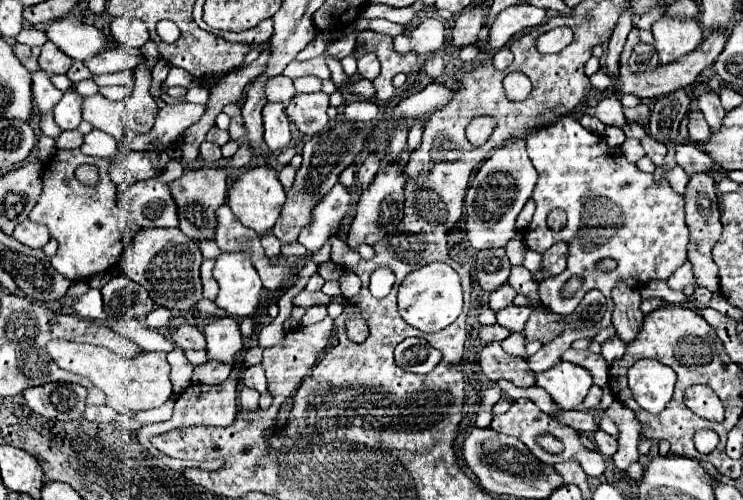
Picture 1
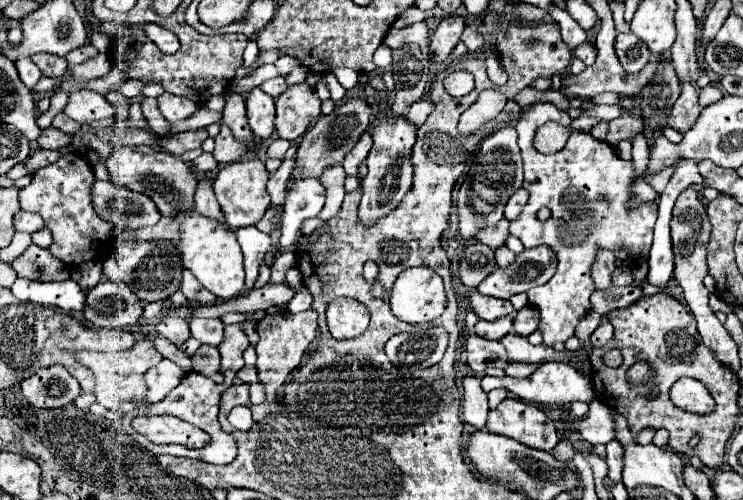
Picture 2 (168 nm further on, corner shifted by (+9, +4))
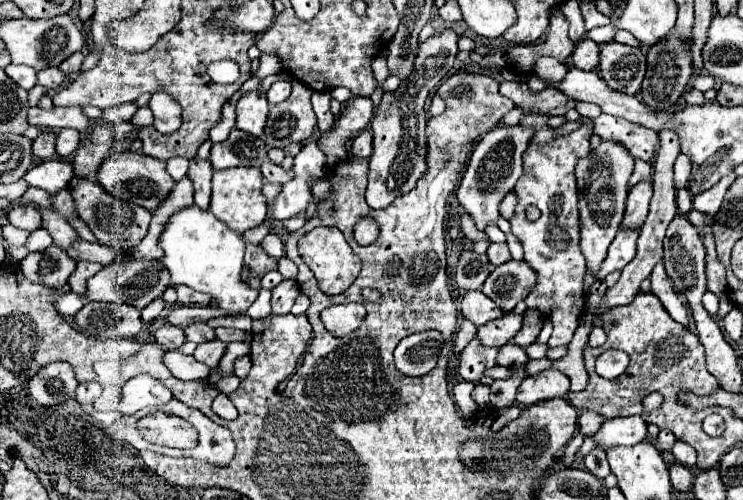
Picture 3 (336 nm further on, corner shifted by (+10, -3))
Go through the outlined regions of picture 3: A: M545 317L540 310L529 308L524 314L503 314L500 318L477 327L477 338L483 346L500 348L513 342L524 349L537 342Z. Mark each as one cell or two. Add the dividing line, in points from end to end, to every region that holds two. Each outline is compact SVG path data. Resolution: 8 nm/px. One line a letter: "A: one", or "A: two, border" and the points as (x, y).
A: two, border (523, 314), (521, 325), (511, 338), (512, 341)

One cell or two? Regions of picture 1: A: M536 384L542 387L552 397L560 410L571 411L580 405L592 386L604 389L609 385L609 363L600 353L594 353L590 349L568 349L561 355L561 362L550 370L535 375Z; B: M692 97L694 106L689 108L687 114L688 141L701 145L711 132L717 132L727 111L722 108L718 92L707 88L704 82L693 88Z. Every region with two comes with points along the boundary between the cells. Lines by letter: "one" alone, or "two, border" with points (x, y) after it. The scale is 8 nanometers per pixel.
A: two, border (561, 361), (565, 360), (582, 366), (589, 373), (593, 385)
B: two, border (693, 106), (696, 106), (701, 111), (711, 131)

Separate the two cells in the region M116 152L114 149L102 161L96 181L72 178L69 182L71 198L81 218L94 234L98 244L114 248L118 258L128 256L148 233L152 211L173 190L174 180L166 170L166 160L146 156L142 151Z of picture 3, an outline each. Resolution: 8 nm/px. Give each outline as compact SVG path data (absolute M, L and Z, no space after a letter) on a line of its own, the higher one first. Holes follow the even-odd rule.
M127 148L123 150L124 152L116 152L117 149L114 149L109 153L98 167L95 182L111 196L142 206L152 213L174 187L174 180L166 170L166 160L146 156L142 151L131 152Z
M80 177L72 178L69 182L71 198L74 200L74 205L77 209L77 217L81 218L88 228L94 234L98 244L114 248L118 258L128 256L126 252L132 252L135 246L138 246L142 239L148 233L152 213L136 206L131 202L125 202L108 194L106 190L101 188L100 184L95 181L82 179Z

